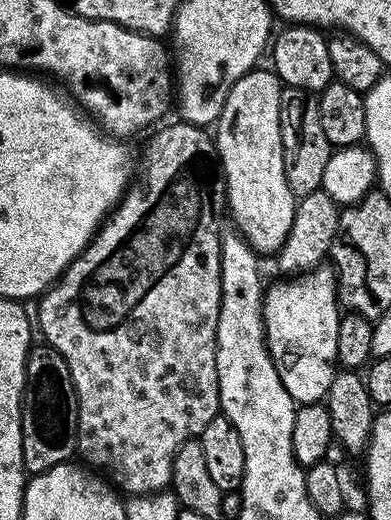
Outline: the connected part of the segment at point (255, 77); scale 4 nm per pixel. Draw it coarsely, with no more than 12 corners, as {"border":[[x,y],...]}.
{"border":[[283,84],[231,85],[215,140],[233,223],[280,251],[297,199],[283,169]]}

